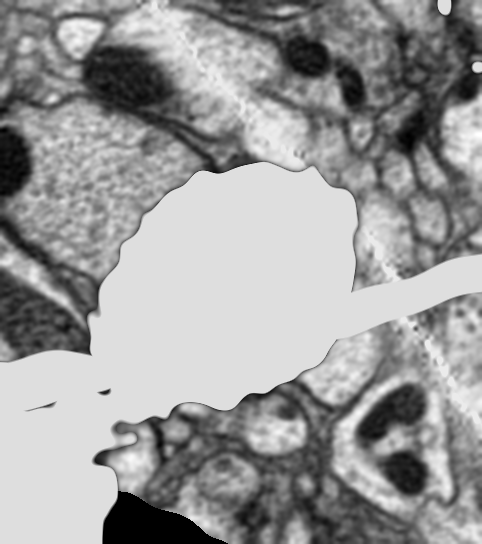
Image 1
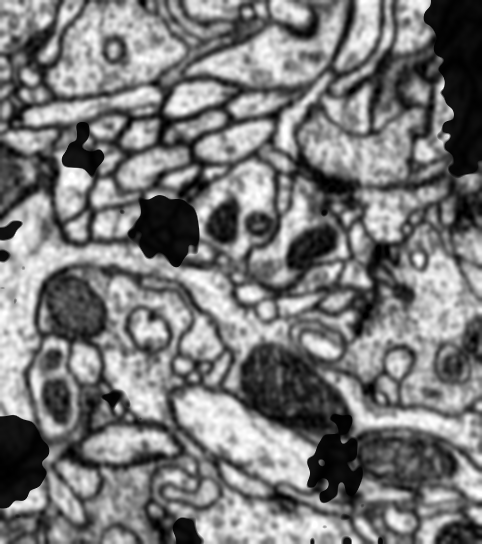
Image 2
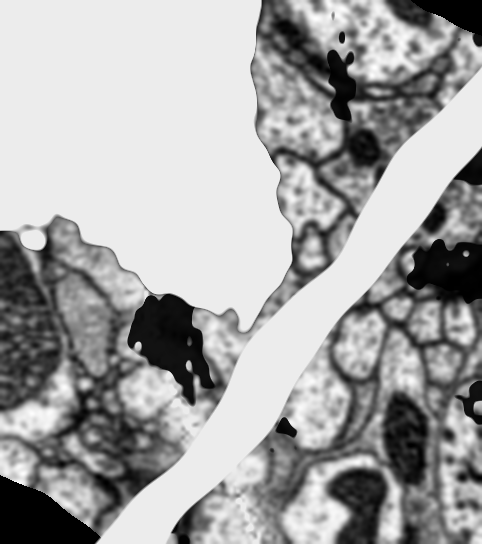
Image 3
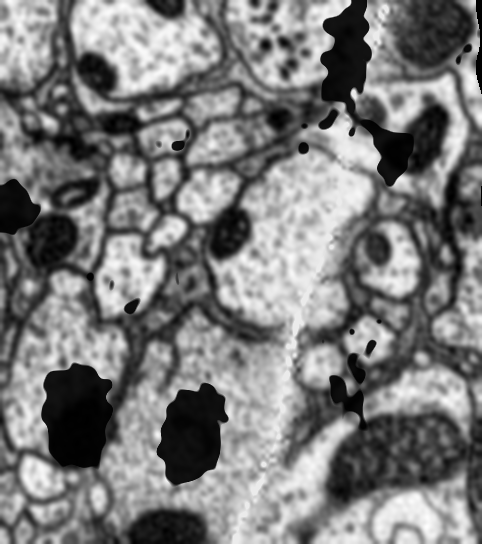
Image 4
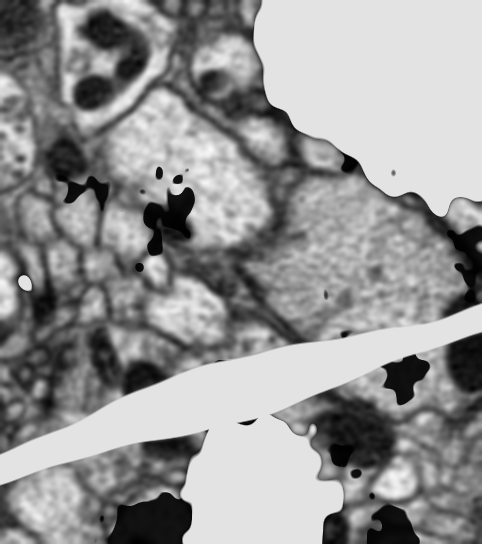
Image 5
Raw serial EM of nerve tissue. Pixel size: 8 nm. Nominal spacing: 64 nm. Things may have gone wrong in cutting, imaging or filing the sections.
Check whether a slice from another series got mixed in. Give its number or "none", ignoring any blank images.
2

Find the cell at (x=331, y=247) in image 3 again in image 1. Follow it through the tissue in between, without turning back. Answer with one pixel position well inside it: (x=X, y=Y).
(x=328, y=147)

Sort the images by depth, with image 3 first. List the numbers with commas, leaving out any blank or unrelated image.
3, 1, 5, 4

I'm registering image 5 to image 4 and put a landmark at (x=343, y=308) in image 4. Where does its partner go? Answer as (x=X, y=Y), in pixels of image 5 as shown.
(x=272, y=124)

